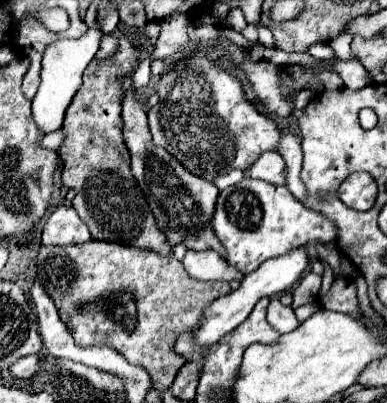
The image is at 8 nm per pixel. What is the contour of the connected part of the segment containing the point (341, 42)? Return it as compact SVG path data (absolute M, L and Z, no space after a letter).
M338 37L330 45L332 45L332 49L334 49L334 53L336 53L338 59L342 59L342 61L354 61L352 51L350 51L350 37Z

